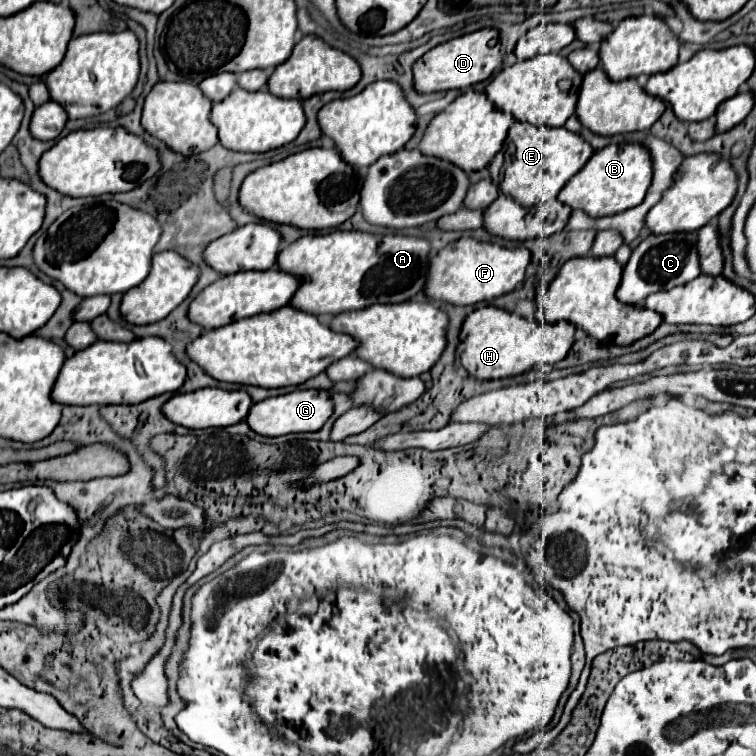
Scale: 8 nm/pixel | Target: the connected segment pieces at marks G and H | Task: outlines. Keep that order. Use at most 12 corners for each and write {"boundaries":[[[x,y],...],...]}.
{"boundaries":[[[326,390],[256,402],[246,422],[262,436],[318,432],[334,412]],[[484,306],[458,362],[480,380],[560,362],[576,326]]]}

